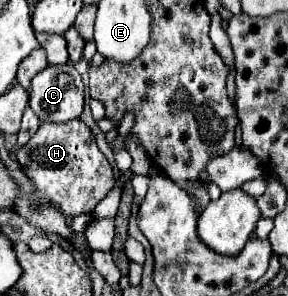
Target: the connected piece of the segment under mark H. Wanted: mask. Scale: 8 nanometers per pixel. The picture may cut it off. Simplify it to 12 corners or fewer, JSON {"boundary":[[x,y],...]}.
{"boundary":[[80,119],[42,123],[16,157],[66,217],[116,183]]}

